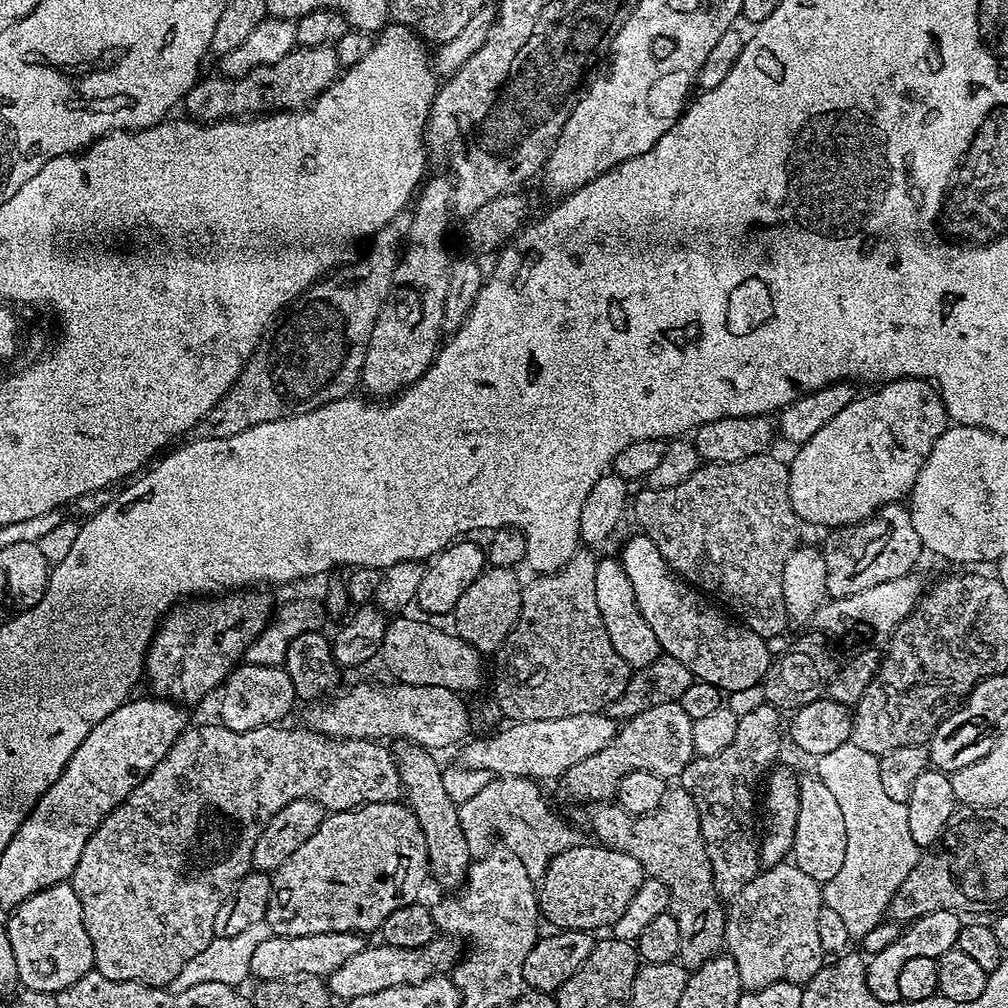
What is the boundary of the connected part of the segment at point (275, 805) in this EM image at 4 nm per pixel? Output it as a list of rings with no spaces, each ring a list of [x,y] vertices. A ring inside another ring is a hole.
[[[219,722],[213,724],[196,724],[185,728],[178,742],[170,746],[166,758],[146,774],[146,778],[138,785],[114,811],[101,822],[98,830],[86,842],[86,850],[82,850],[82,858],[78,858],[78,866],[70,881],[74,894],[78,894],[78,902],[82,902],[82,918],[86,926],[86,934],[90,934],[90,942],[94,950],[92,963],[95,971],[101,972],[111,980],[129,980],[139,984],[148,984],[152,988],[167,986],[178,974],[182,974],[182,966],[190,962],[190,958],[202,954],[206,946],[216,936],[214,918],[218,918],[218,910],[222,910],[222,902],[232,896],[232,892],[242,882],[242,878],[253,871],[252,855],[254,846],[258,846],[258,838],[262,838],[262,830],[282,810],[282,806],[290,806],[290,802],[313,800],[324,807],[325,813],[351,812],[363,804],[390,804],[399,801],[402,787],[399,766],[393,749],[375,740],[335,740],[333,736],[323,736],[307,726],[300,728],[284,728],[285,726],[262,726],[258,730],[230,730]]]

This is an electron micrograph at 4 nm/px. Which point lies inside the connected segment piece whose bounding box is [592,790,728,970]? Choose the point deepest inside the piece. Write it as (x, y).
(669, 843)

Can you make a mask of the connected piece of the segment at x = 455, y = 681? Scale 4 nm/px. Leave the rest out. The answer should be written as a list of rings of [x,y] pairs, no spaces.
[[[398,616],[389,621],[380,651],[380,660],[397,683],[416,686],[442,686],[459,693],[472,690],[482,680],[483,655],[453,631],[442,630],[431,621]]]

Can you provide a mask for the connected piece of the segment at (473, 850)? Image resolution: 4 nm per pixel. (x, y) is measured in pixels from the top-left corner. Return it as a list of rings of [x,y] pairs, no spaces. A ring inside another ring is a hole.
[[[497,776],[474,797],[459,805],[459,819],[471,855],[478,858],[489,851],[495,843],[493,840],[497,832],[504,836],[505,845],[523,856],[530,855],[532,848],[540,847],[544,858],[551,858],[574,846],[586,844],[588,836],[556,816],[550,810],[540,788],[537,781],[526,776]]]

